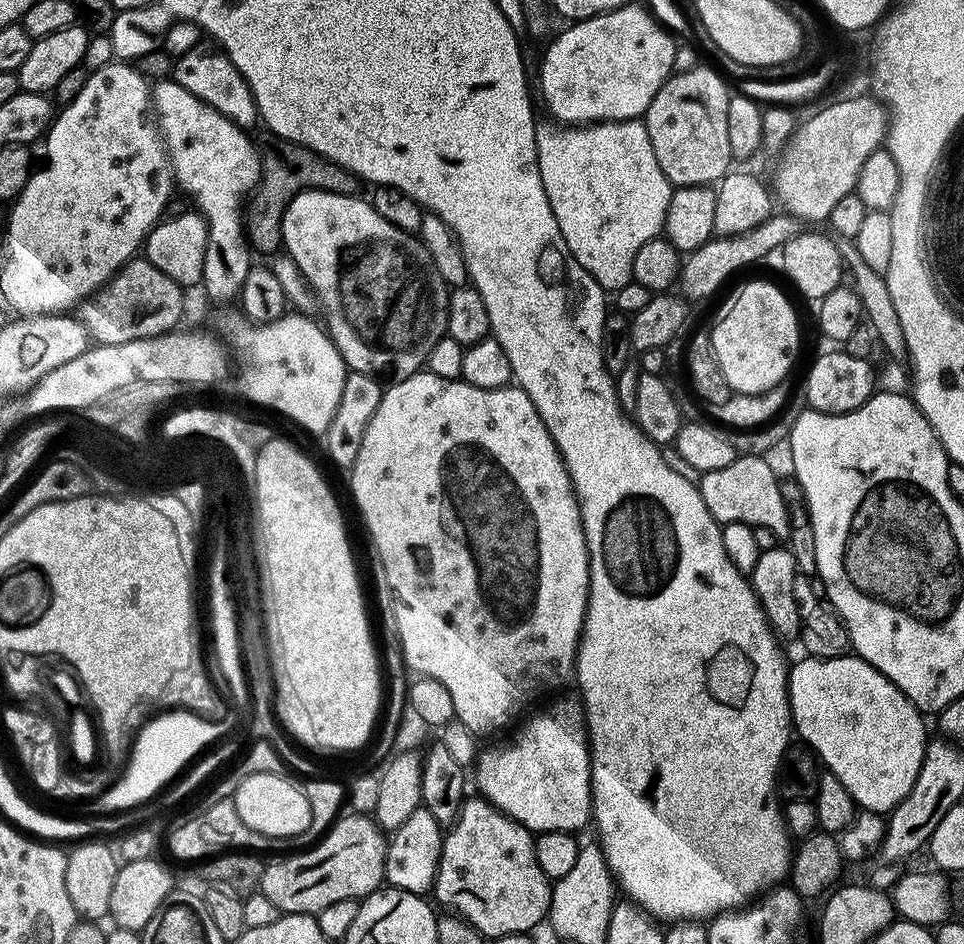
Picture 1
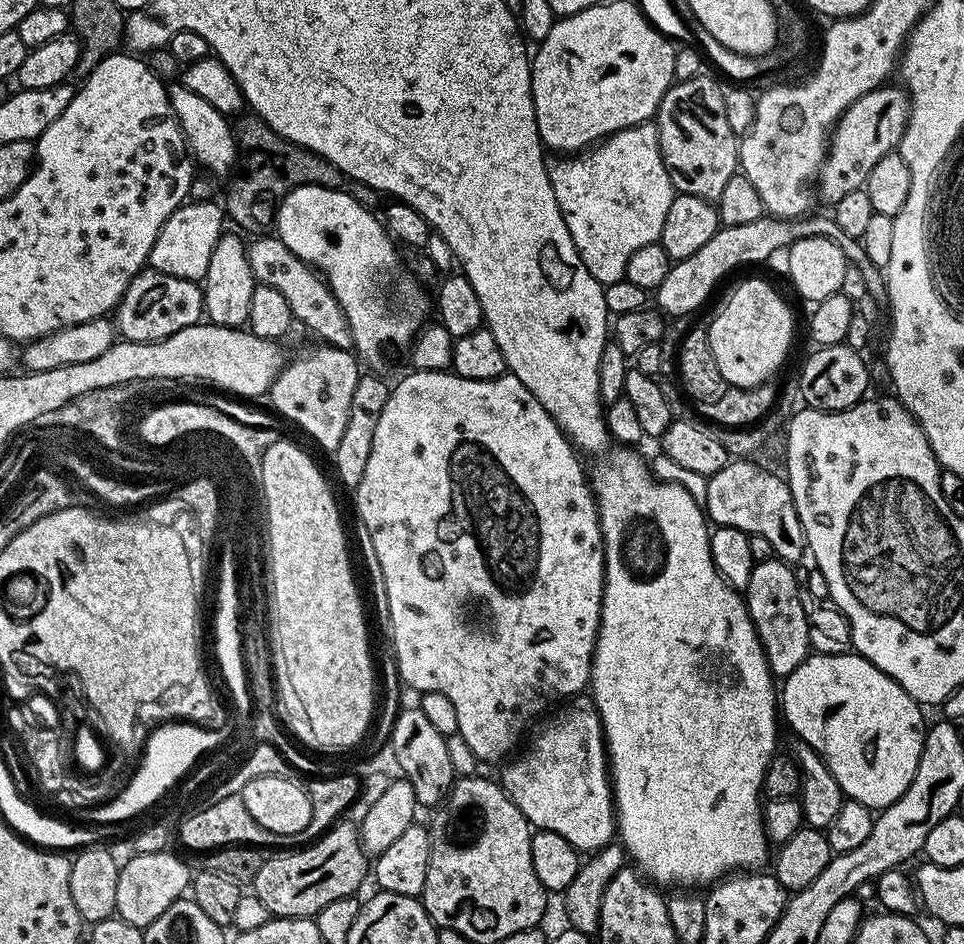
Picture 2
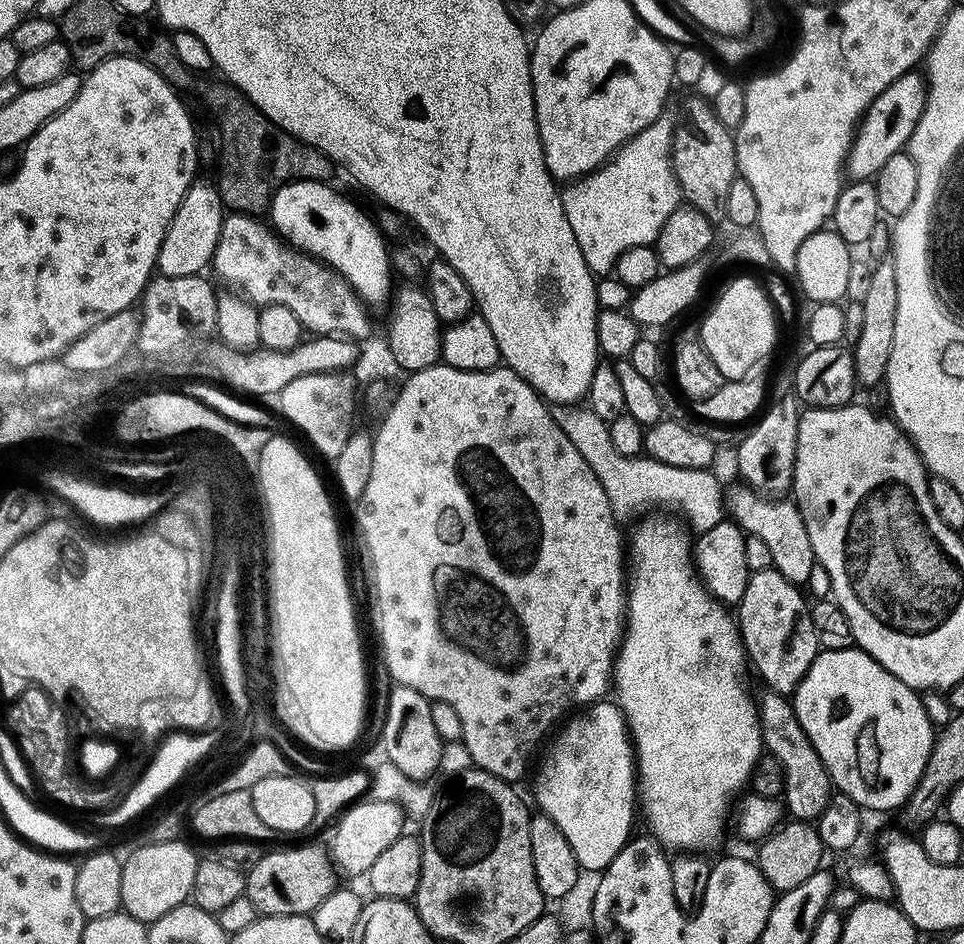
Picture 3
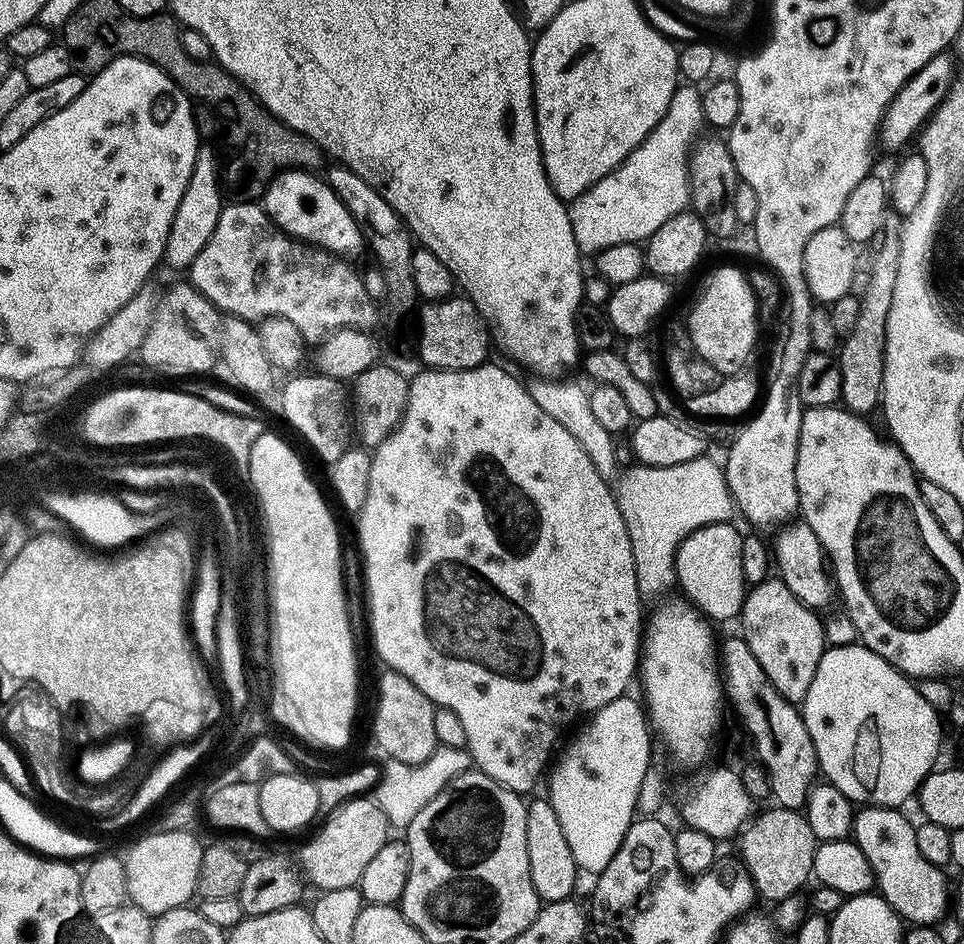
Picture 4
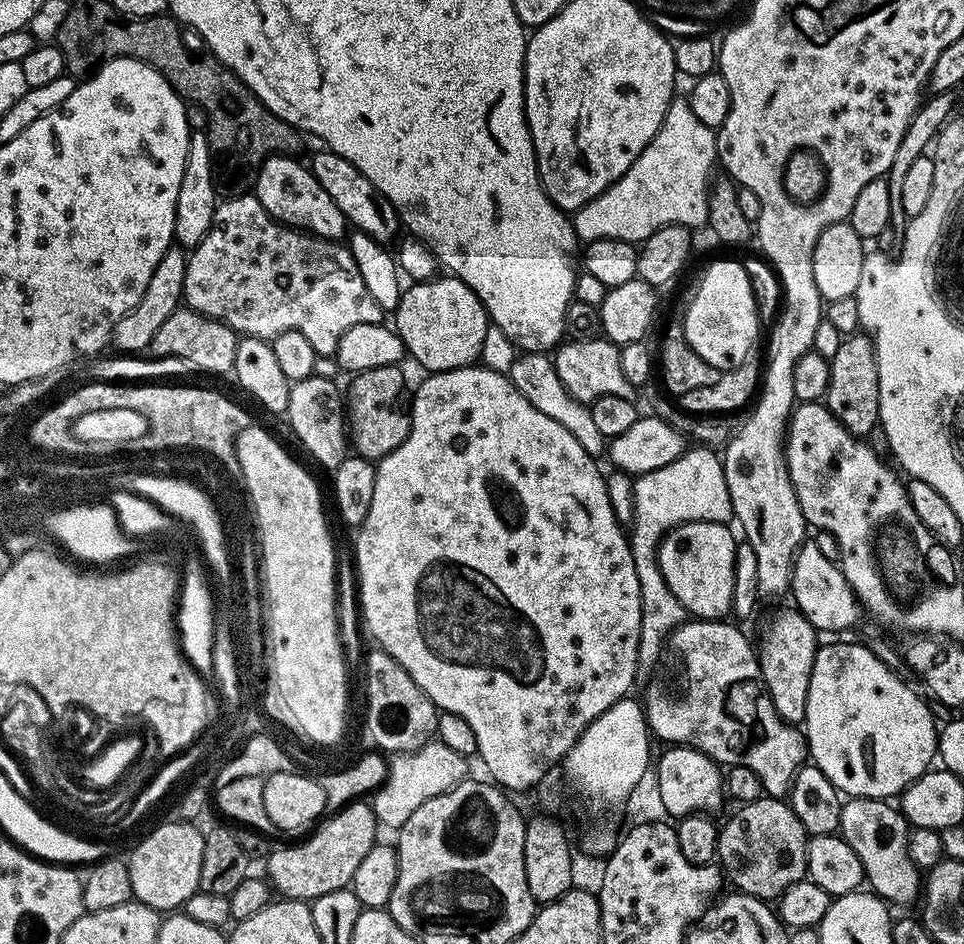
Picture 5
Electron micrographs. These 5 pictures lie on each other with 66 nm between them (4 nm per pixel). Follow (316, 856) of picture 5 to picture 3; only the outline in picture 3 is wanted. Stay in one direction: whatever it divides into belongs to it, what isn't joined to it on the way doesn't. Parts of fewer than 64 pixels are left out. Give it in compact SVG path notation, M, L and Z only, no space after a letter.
M368 798L359 806L349 807L334 824L336 833L332 836L332 848L330 847L333 865L343 875L345 872L348 876L363 877L370 866L374 866L376 859L390 847L390 842L397 840L405 831L404 823L404 809L394 802Z

